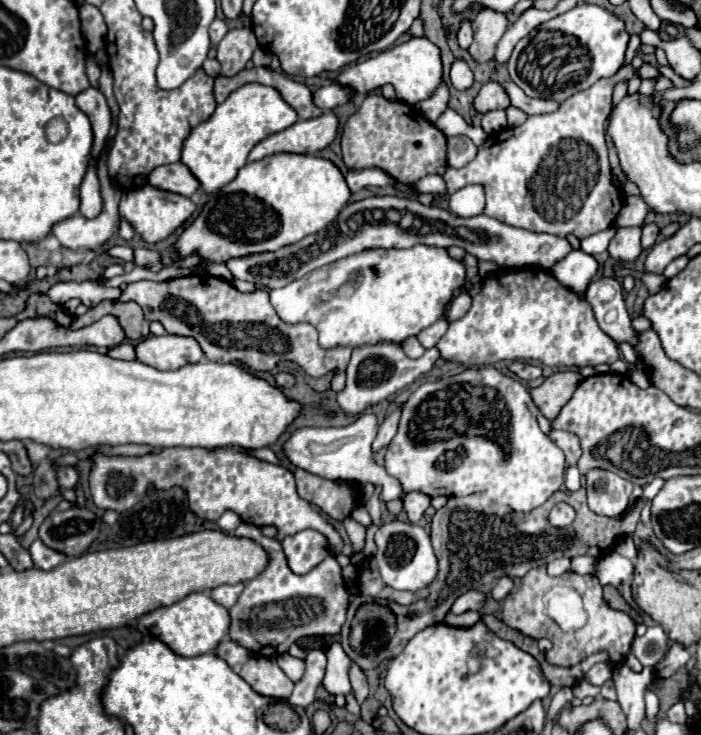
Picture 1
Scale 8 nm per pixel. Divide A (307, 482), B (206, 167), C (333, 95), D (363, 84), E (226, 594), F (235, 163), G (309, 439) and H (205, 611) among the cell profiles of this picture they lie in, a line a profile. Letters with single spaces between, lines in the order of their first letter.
A
B F
C
D
E
G
H

